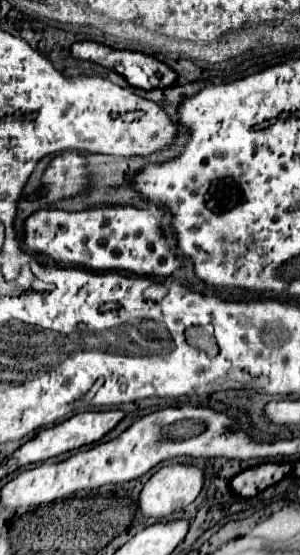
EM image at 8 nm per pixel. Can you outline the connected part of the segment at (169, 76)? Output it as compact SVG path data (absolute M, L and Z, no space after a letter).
M77 41L71 45L71 55L113 69L123 75L129 85L139 89L169 87L177 81L177 75L171 67L155 57L135 51L117 51L93 41Z

